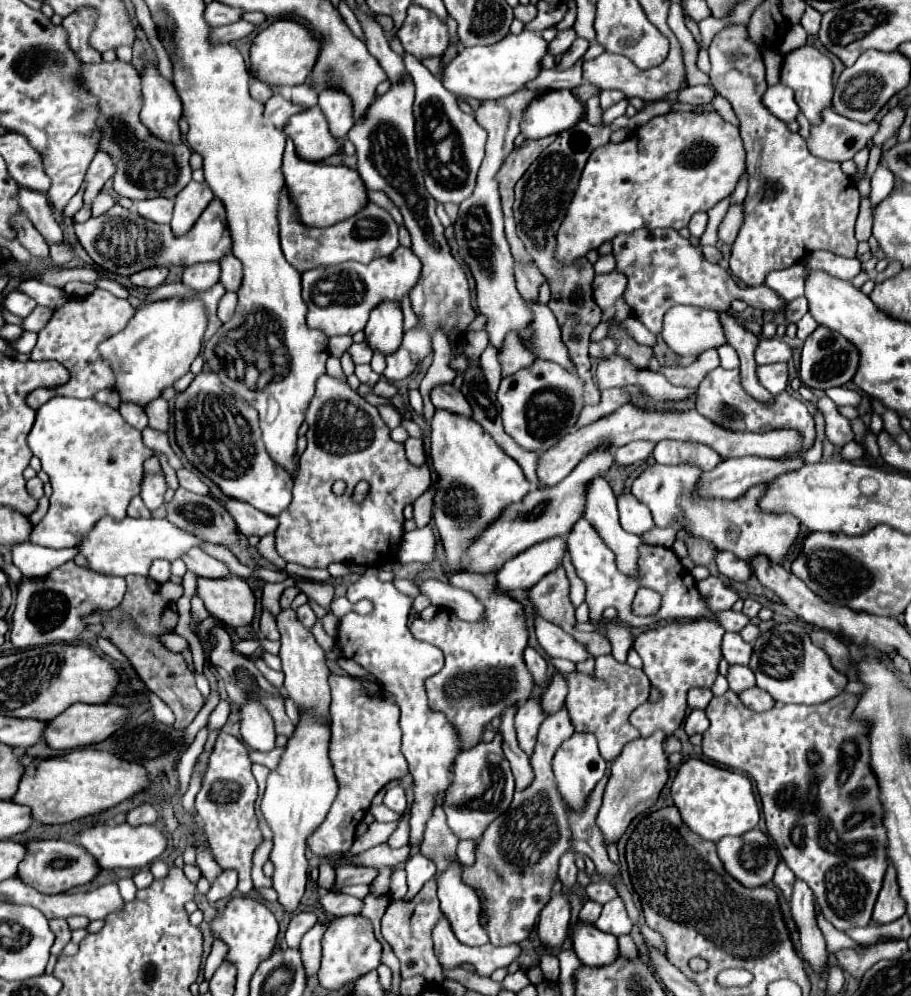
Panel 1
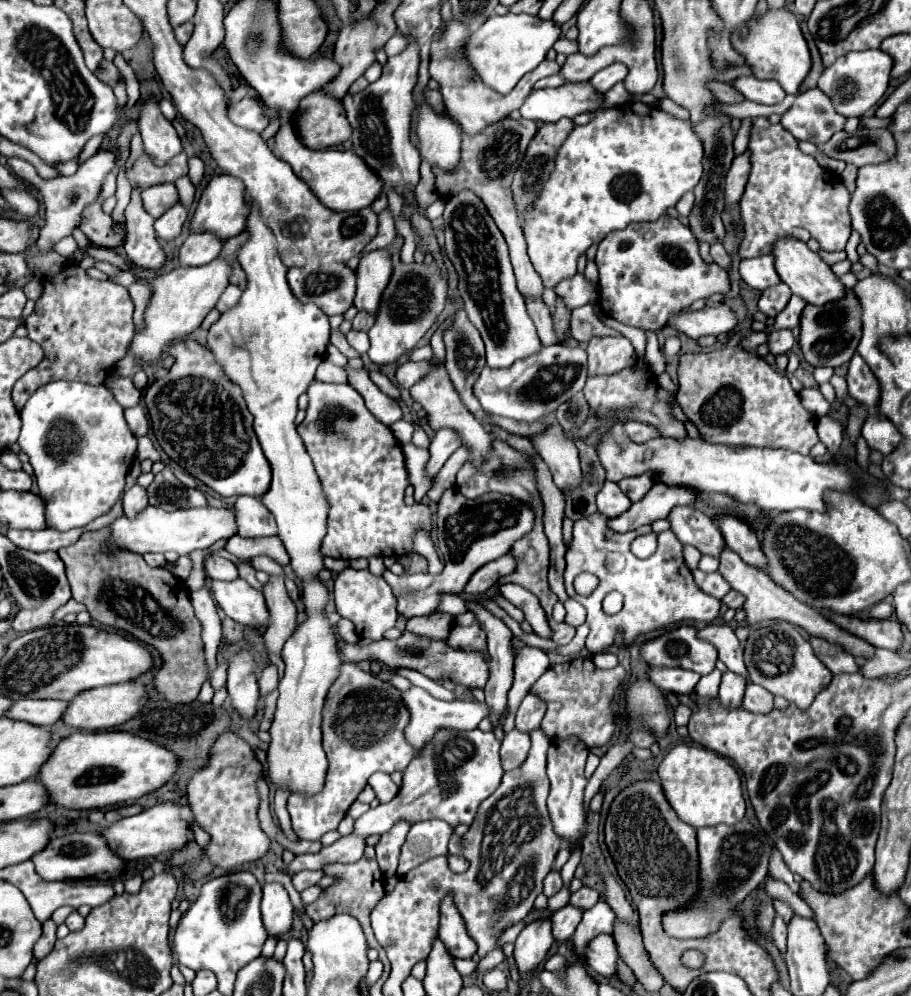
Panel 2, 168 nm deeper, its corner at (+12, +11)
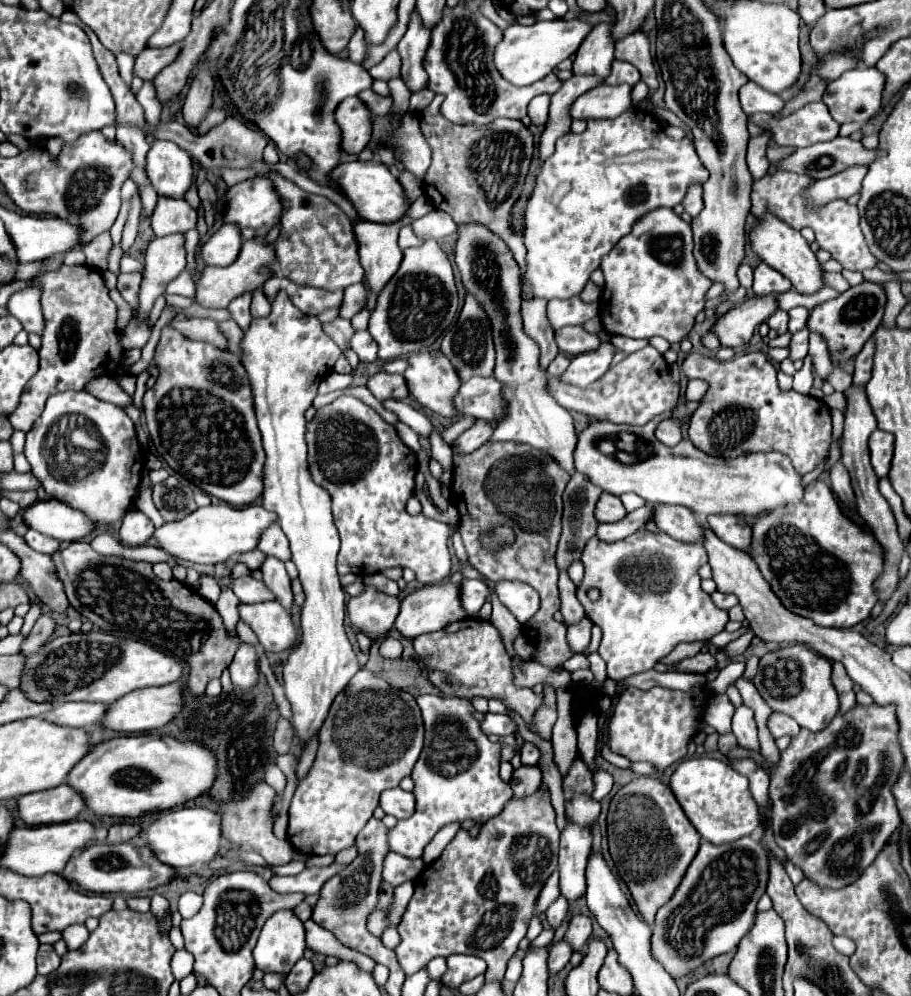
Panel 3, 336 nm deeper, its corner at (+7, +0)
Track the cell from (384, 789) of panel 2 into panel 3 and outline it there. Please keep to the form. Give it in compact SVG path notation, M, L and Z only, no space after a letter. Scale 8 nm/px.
M395 787L395 789L385 789L381 793L381 801L379 801L379 807L387 813L387 815L393 815L397 819L405 819L413 813L413 807L415 807L415 799L411 793L403 791L401 787Z

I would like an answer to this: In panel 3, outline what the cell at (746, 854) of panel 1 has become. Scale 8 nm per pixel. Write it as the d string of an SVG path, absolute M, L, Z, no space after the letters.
M749 835L723 845L703 841L673 899L657 911L651 937L653 957L673 979L679 979L707 959L729 953L753 925L755 905L767 883L769 855L755 837Z

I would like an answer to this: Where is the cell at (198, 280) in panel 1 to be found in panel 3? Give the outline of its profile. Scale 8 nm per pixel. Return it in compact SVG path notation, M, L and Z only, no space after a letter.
M221 225L203 245L201 245L201 259L205 265L225 267L231 265L241 247L241 235L233 225Z

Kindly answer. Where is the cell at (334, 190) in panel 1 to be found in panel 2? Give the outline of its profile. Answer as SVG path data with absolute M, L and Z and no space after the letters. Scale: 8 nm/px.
M284 122L276 132L276 136L268 140L268 146L278 158L288 162L294 174L298 178L304 178L304 182L312 188L318 200L332 210L342 212L342 210L368 208L382 192L380 178L376 176L376 172L372 172L372 168L364 164L364 160L360 160L360 156L348 150L344 152L342 150L310 150L302 144L298 130L292 122Z

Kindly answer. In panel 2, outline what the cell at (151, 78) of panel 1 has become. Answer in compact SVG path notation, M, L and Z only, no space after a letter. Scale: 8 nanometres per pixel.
M146 100L140 108L138 130L144 140L144 150L154 164L166 164L172 156L182 152L182 142L174 126L162 116L156 100Z

